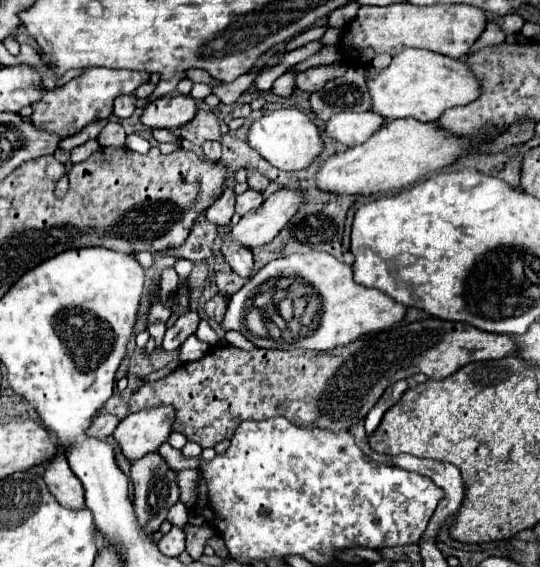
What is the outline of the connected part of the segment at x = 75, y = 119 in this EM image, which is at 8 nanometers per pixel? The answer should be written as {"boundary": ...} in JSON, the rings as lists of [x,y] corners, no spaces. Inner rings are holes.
{"boundary":[[[92,67],[86,69],[78,79],[72,79],[70,83],[48,91],[44,89],[42,101],[32,105],[32,123],[34,127],[42,127],[48,133],[56,133],[62,139],[72,137],[80,133],[88,123],[108,119],[112,115],[112,103],[118,95],[134,93],[142,83],[148,83],[150,75],[144,71],[126,71],[126,69],[104,69],[104,67]]]}

